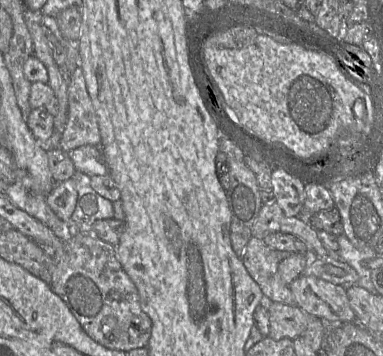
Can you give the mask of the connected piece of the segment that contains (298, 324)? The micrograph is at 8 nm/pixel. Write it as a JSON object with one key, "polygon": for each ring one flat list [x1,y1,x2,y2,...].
{"polygon":[[273,302,268,309,270,331,268,337,273,340,288,338,294,340,306,330,315,316,305,313,298,306,289,306]]}

